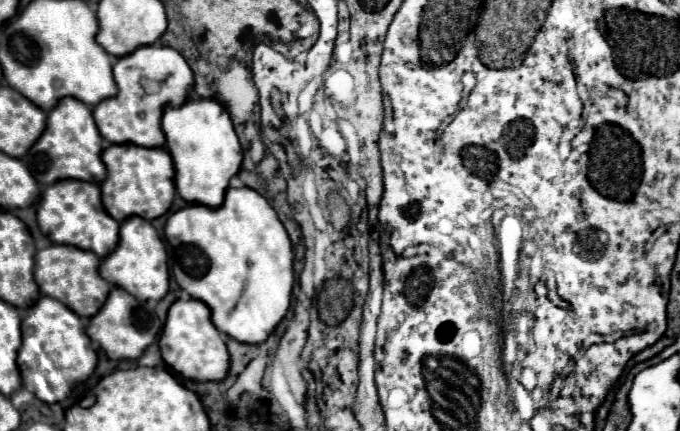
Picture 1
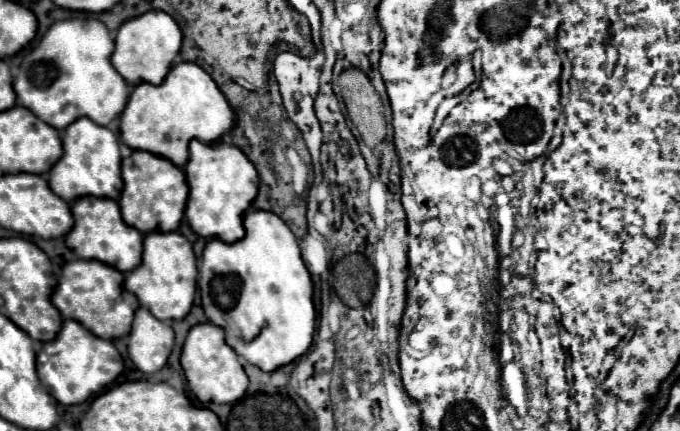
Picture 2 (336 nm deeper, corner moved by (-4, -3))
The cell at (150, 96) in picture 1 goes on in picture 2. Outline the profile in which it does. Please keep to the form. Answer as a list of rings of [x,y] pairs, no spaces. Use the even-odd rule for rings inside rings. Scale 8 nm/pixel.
[[[183,61],[169,69],[161,85],[139,83],[133,89],[119,117],[119,133],[127,147],[149,151],[183,167],[187,163],[187,143],[191,139],[213,143],[233,127],[233,121],[235,113],[215,81],[197,63]]]

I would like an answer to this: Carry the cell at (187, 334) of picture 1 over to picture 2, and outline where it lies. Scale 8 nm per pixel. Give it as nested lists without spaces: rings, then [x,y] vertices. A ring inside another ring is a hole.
[[[199,323],[189,329],[181,351],[181,367],[191,393],[201,403],[235,403],[247,391],[247,375],[237,353],[225,343],[225,333],[213,323]]]

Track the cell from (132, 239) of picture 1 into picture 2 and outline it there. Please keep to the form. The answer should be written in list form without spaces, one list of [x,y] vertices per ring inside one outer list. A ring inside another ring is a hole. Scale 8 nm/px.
[[[151,231],[143,239],[143,263],[135,271],[125,275],[123,287],[131,291],[143,307],[151,311],[157,319],[183,319],[193,303],[195,297],[195,283],[197,283],[197,261],[191,249],[191,243],[181,233],[161,233]]]

